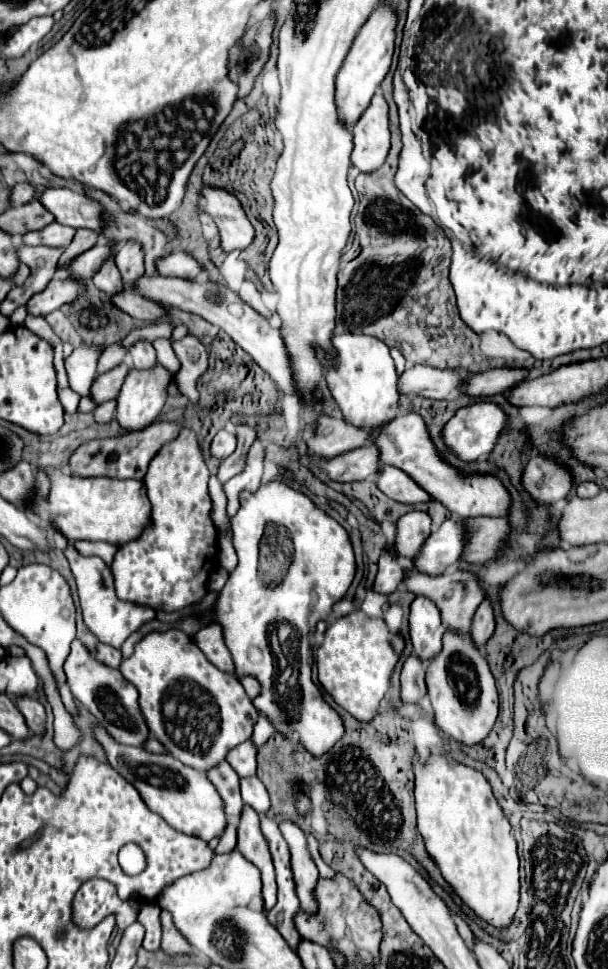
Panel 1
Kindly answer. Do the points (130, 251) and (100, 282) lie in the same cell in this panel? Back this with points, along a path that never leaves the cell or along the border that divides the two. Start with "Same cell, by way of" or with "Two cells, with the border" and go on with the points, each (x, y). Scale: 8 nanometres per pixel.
Two cells, with the border (113, 258), (115, 264), (117, 265), (117, 268), (119, 269), (119, 272), (121, 273), (123, 282), (126, 285), (126, 289)

